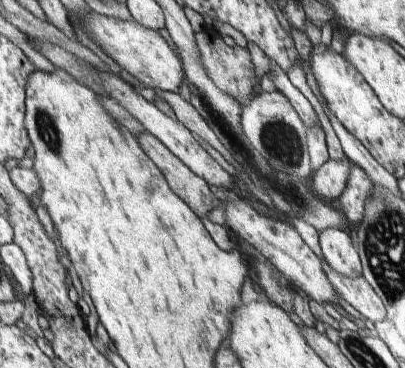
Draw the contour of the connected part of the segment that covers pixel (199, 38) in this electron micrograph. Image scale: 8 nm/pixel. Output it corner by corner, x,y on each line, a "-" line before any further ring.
214,27
205,28
199,33
195,33
196,45
200,51
200,61
208,73
208,77
212,79
212,83
216,84
218,89
229,93
235,97
242,106
248,105
260,93
260,81
254,73
254,65
250,58
250,52
241,46
230,47
230,43
226,43
226,35
220,34

